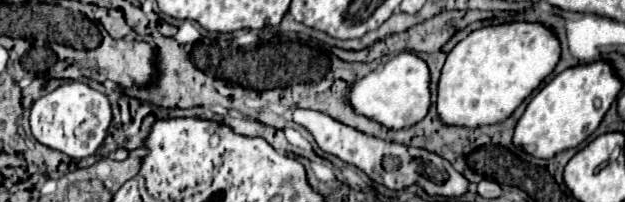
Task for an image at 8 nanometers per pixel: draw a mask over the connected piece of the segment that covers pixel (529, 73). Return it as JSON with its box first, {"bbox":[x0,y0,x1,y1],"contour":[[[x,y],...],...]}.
{"bbox":[437,22,561,128],"contour":[[[511,22],[499,26],[485,26],[471,32],[465,40],[461,40],[447,56],[439,84],[437,84],[437,116],[445,126],[465,126],[479,128],[487,124],[497,124],[509,118],[515,108],[535,90],[539,84],[553,72],[561,56],[559,40],[551,30],[541,24],[529,22]]]}

